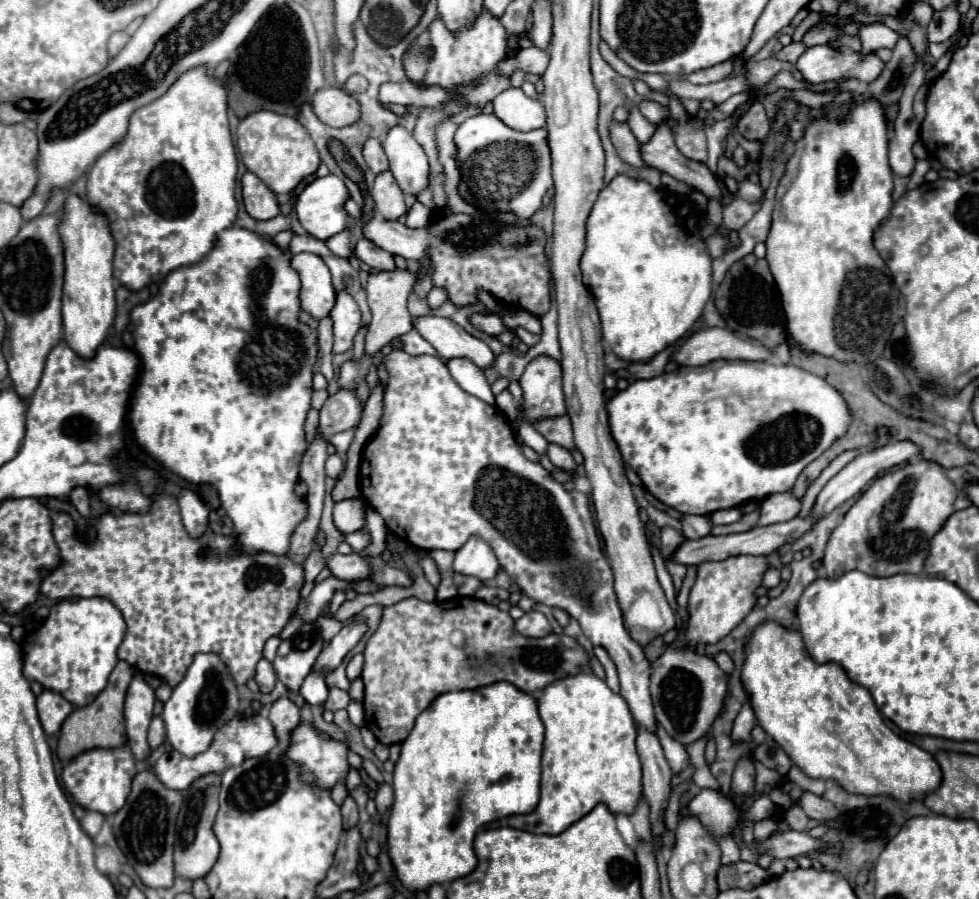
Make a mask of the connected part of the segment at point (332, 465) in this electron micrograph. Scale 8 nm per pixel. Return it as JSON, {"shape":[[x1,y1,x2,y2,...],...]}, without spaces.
{"shape":[[331,455,325,463,325,473,327,477,339,477,343,471,343,461,339,459,339,455]]}

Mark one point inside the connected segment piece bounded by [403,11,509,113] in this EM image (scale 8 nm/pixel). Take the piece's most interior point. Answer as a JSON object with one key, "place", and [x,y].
{"place":[476,51]}

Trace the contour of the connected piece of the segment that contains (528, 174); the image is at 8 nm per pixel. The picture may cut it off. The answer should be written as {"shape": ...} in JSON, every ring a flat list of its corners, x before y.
{"shape":[[473,115,465,123,459,125,455,133,455,145,457,145,457,159,461,169,461,195,473,203,479,209,485,211,513,211,523,219,529,219,539,207,553,185,551,179,551,157,549,157,549,145,547,145,547,129,535,129,535,131,515,131,507,127,501,119,495,115]]}

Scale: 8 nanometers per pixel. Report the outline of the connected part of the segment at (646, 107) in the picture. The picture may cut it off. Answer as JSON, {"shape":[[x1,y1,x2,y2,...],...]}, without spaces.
{"shape":[[647,99,641,101,641,103,637,105,637,109,639,109,641,115,643,115,649,123,653,123,653,125,657,125,657,123,667,115,659,103,655,103,655,101,647,101]]}

